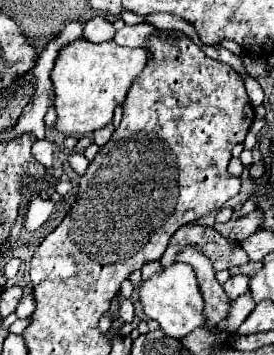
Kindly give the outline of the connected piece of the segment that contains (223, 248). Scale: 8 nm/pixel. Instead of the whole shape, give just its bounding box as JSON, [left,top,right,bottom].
[161,225,249,271]

